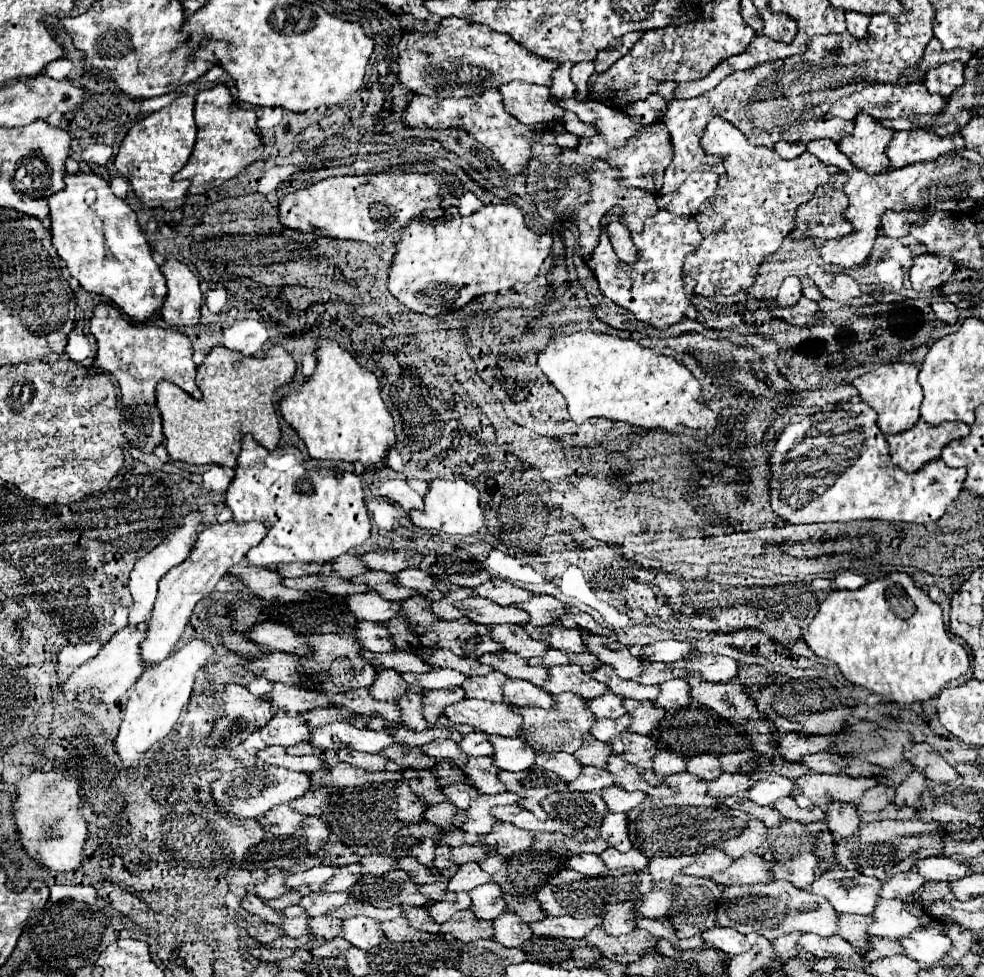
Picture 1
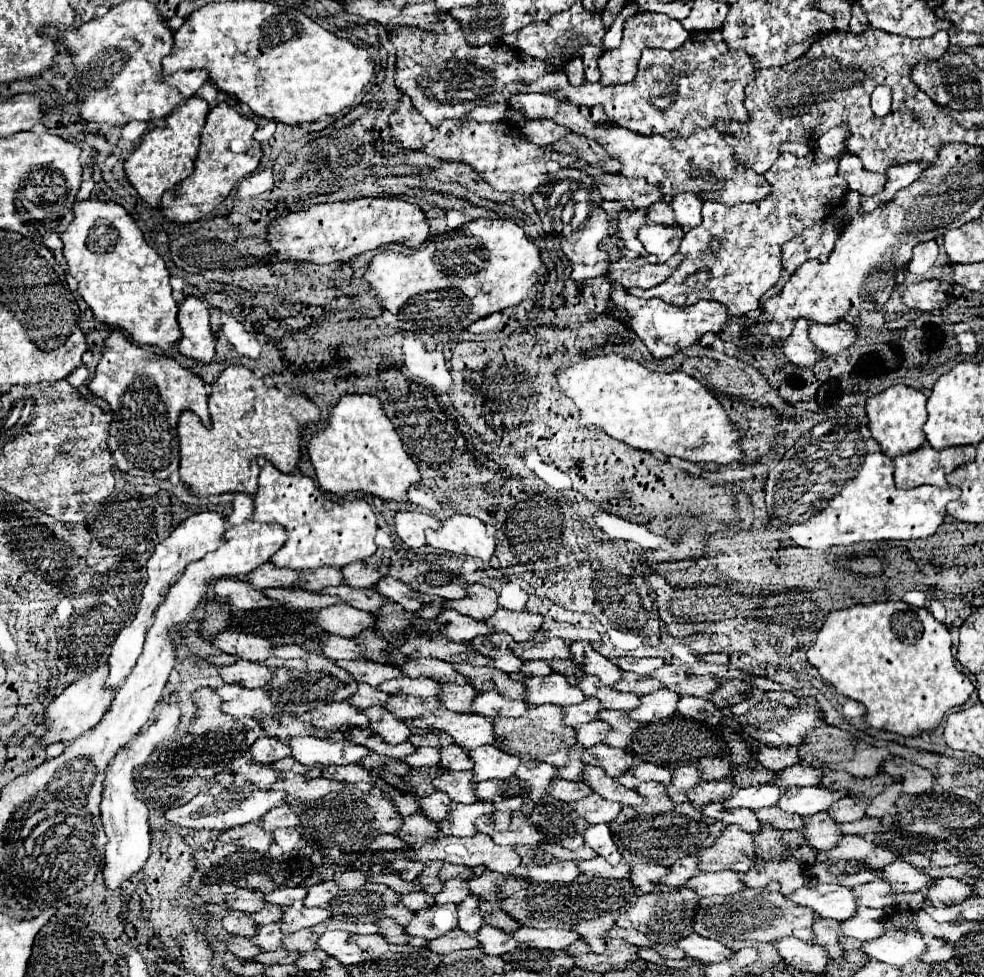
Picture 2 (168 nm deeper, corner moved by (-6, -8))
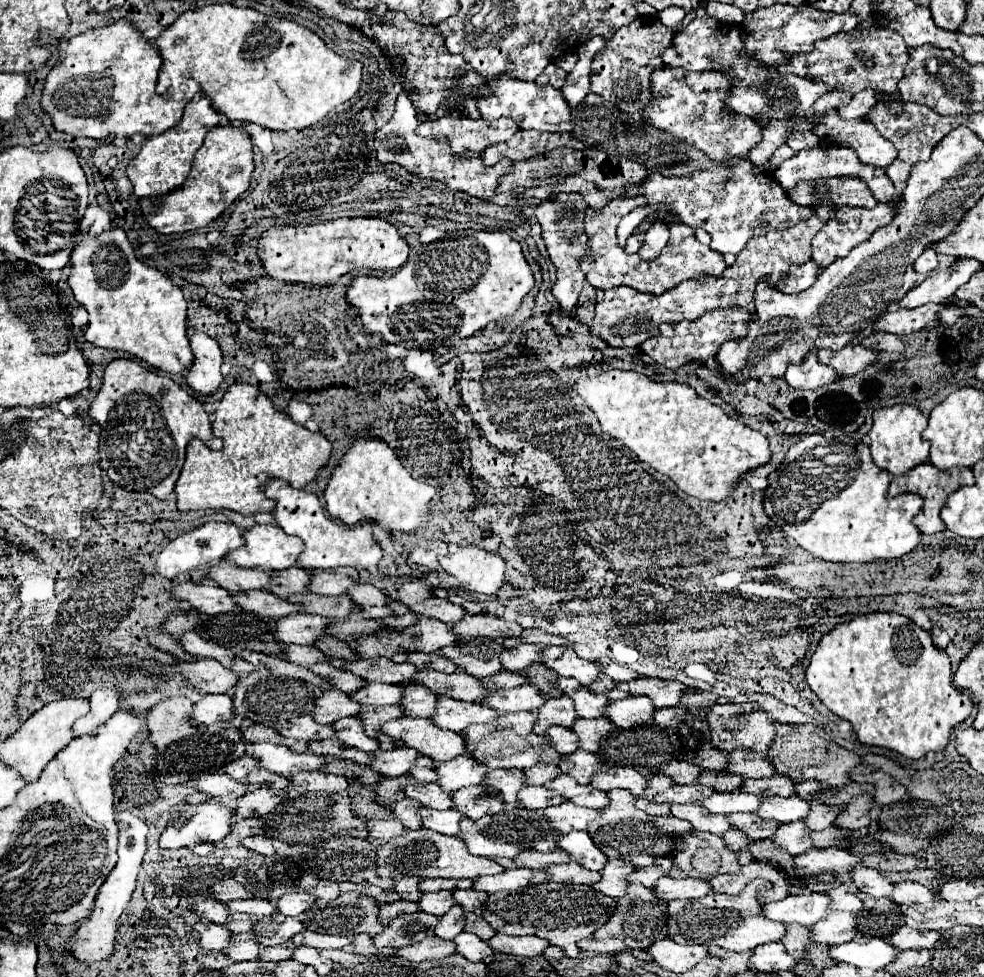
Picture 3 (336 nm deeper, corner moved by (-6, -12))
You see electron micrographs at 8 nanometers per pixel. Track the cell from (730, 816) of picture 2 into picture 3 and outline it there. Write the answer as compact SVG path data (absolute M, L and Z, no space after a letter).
M672 804L672 814L676 818L684 818L688 820L694 830L706 830L712 834L724 834L726 830L730 830L730 822L728 816L720 816L720 814L712 814L708 812L704 806L700 804Z

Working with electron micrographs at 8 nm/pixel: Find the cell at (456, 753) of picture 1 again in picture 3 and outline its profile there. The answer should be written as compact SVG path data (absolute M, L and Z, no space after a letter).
M396 748L396 750L376 750L372 752L376 760L370 764L376 772L386 776L402 776L406 774L416 758L420 756L414 748Z

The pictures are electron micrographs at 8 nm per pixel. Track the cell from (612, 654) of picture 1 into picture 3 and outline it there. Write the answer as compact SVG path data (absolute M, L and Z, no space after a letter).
M544 646L542 662L548 668L556 670L560 676L574 678L584 686L602 674L598 662L582 660L580 656L576 656L574 648L568 648L568 646Z

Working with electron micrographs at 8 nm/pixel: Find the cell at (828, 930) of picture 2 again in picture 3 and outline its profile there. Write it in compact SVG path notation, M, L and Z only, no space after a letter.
M790 924L786 936L782 938L782 944L786 946L786 952L790 952L796 960L802 960L808 956L806 946L810 944L810 928Z

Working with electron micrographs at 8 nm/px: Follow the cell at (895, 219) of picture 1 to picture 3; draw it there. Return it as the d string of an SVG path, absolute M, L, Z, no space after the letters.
M926 248L926 250L918 256L918 260L914 262L914 270L916 270L918 274L928 274L928 272L932 272L936 266L938 266L938 260L936 260L936 252L934 252L932 248Z

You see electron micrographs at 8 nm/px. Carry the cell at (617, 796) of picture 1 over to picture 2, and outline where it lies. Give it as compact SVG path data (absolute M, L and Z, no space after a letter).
M590 794L586 798L580 798L574 802L574 812L584 818L588 824L600 824L610 822L620 812L622 804L618 802L606 802L604 798L598 798L598 794Z

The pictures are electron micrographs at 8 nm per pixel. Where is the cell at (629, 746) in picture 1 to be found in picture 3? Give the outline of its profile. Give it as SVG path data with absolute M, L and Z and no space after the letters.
M578 748L574 754L568 754L566 758L562 758L562 762L558 764L562 768L564 774L574 776L580 784L590 784L594 774L598 774L598 770L602 770L602 762L594 752L586 752L582 748Z

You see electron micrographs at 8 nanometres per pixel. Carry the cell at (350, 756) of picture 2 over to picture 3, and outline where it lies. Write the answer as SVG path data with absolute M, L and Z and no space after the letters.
M252 744L250 754L260 758L264 768L276 774L290 776L292 772L298 770L318 770L324 766L326 756L320 754L298 754L292 752L288 746L276 746L276 744Z

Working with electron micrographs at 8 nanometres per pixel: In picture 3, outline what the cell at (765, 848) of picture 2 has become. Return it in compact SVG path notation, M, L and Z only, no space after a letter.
M730 828L724 836L724 842L726 842L726 846L728 848L732 848L736 854L738 854L738 862L740 864L750 864L752 862L752 852L750 852L750 838L744 834L744 832L740 832L740 830L736 830L736 828Z

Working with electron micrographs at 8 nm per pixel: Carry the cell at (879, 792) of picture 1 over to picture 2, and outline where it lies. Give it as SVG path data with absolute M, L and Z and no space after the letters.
M846 796L840 798L838 802L834 802L828 810L830 818L834 818L834 822L844 824L844 822L854 822L854 820L862 820L866 814L866 800L858 800L856 796Z

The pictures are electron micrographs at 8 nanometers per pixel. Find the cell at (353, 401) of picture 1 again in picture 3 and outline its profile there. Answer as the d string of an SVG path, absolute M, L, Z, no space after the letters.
M356 438L332 468L324 490L326 510L344 524L378 522L386 530L414 532L428 518L428 502L434 496L434 486L418 482L400 464L398 454L380 438Z

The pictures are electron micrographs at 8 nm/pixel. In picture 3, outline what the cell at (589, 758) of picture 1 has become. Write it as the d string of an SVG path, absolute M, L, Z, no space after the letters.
M542 762L524 770L524 772L526 772L526 778L528 778L526 780L528 786L544 786L546 782L552 782L554 778L558 778L562 774L562 770L558 770L558 766L542 764Z

